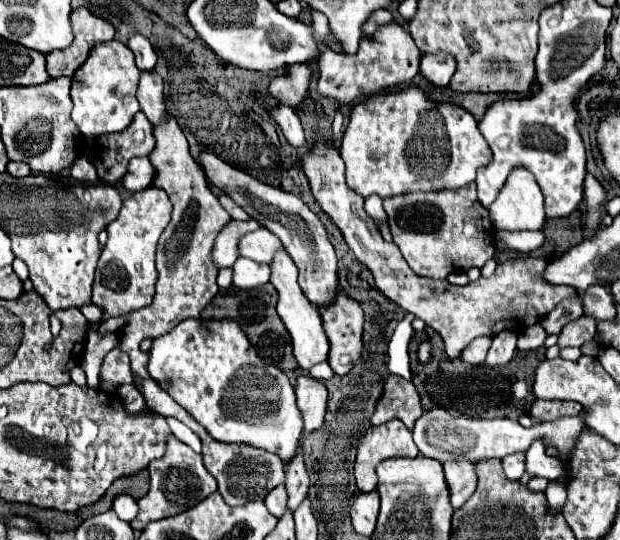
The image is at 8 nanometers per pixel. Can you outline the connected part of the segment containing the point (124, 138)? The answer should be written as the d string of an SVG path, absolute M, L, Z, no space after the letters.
M142 111L134 117L134 121L122 133L108 133L96 141L92 163L98 171L102 183L118 183L126 173L128 161L132 157L146 157L154 149L152 123L142 115Z

